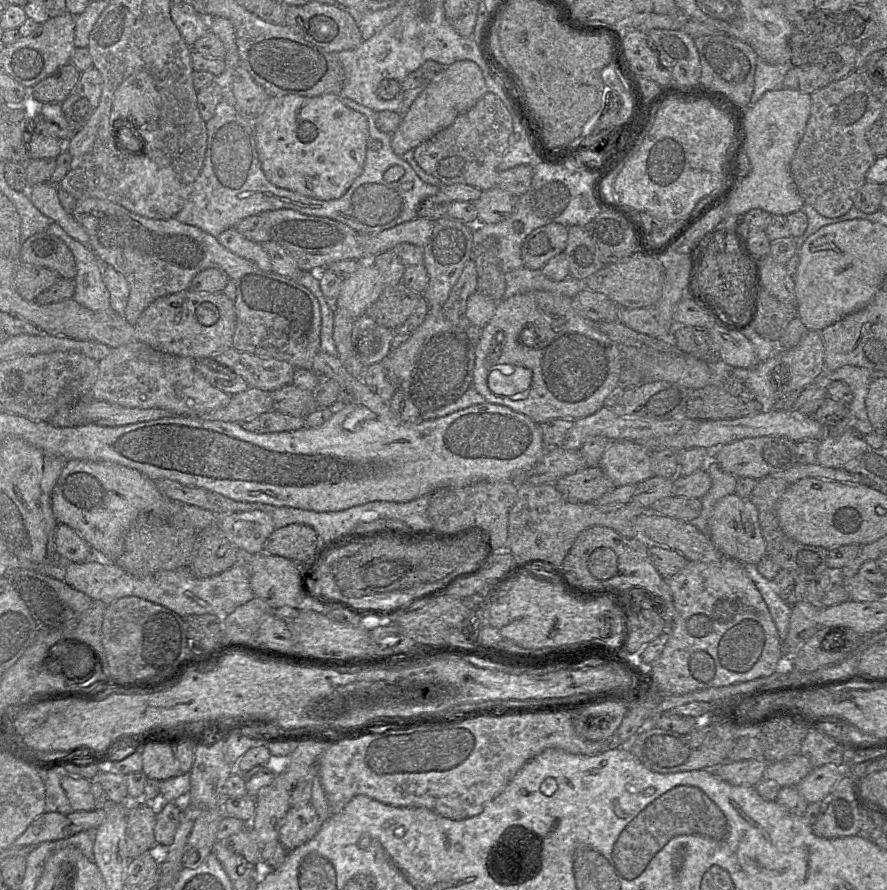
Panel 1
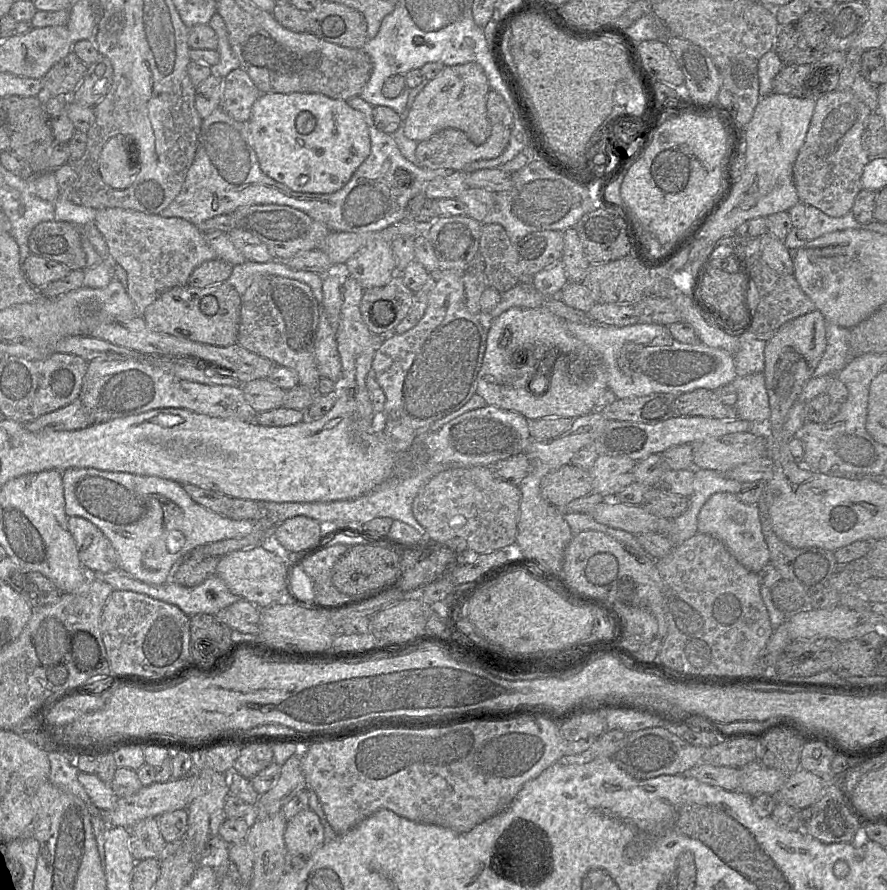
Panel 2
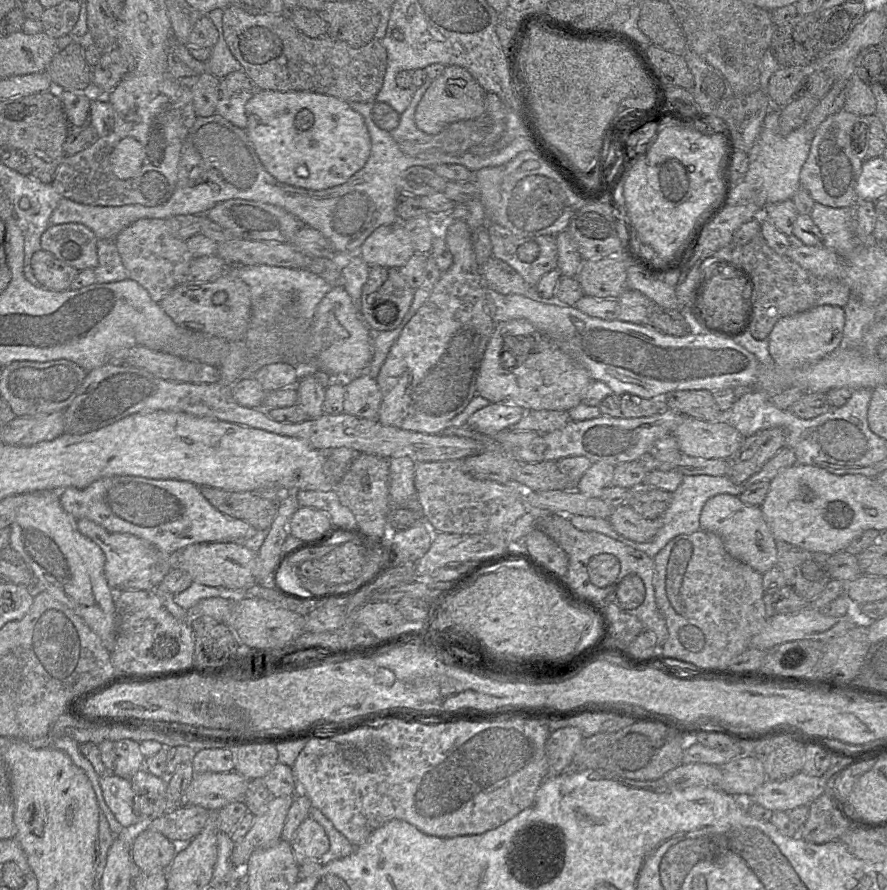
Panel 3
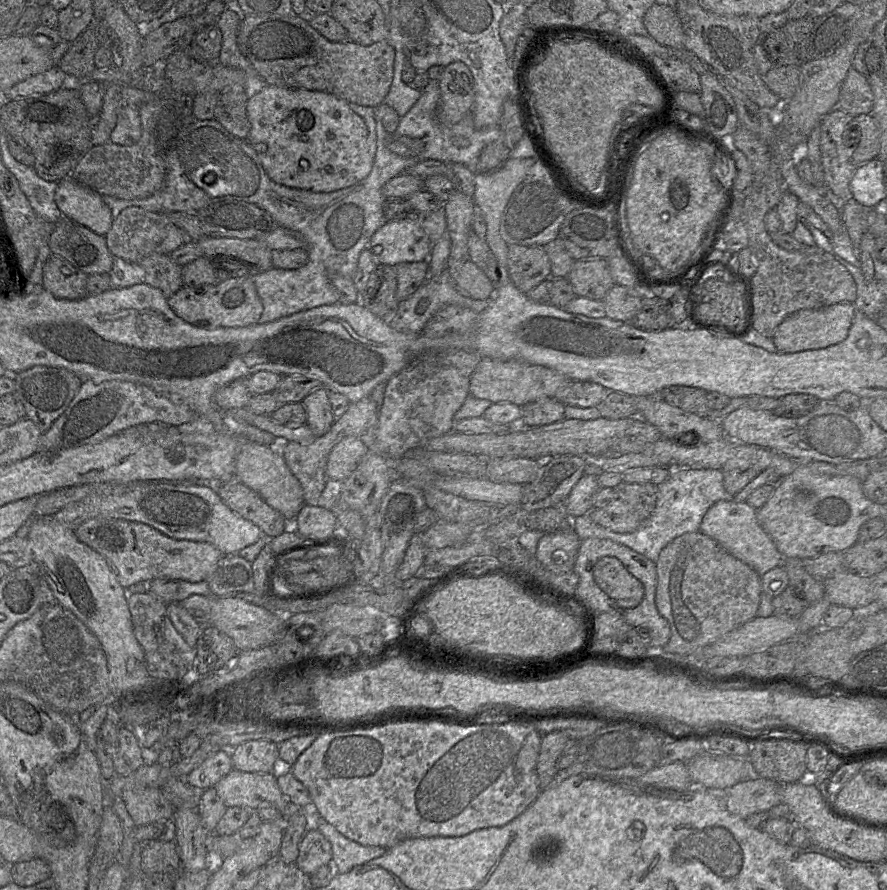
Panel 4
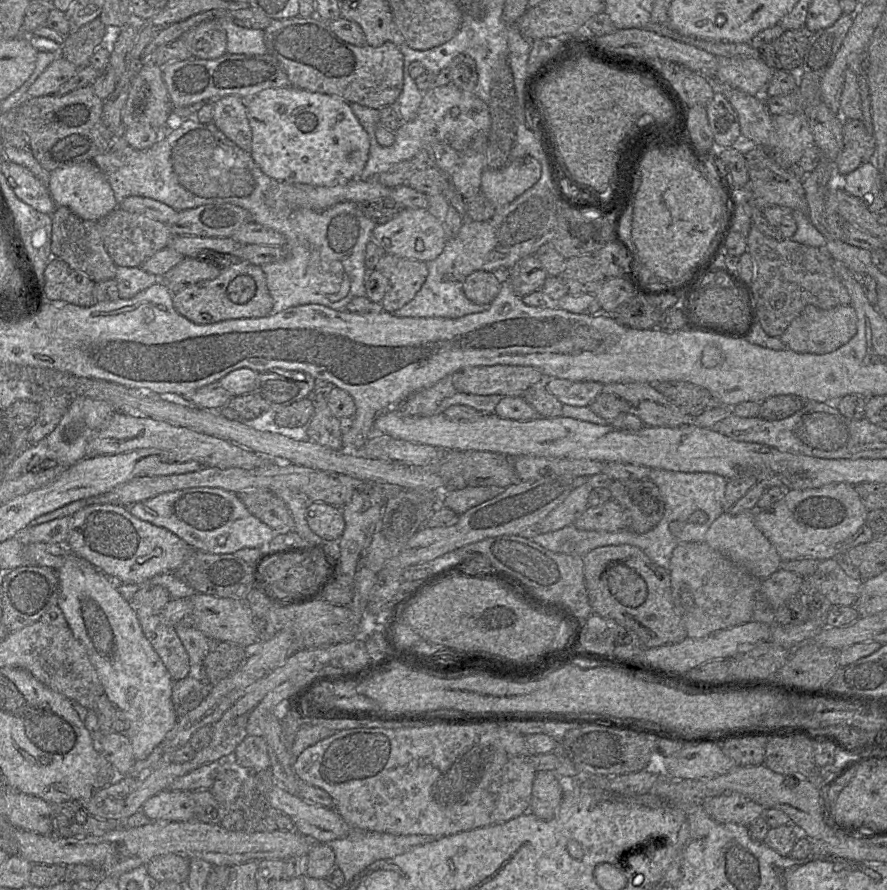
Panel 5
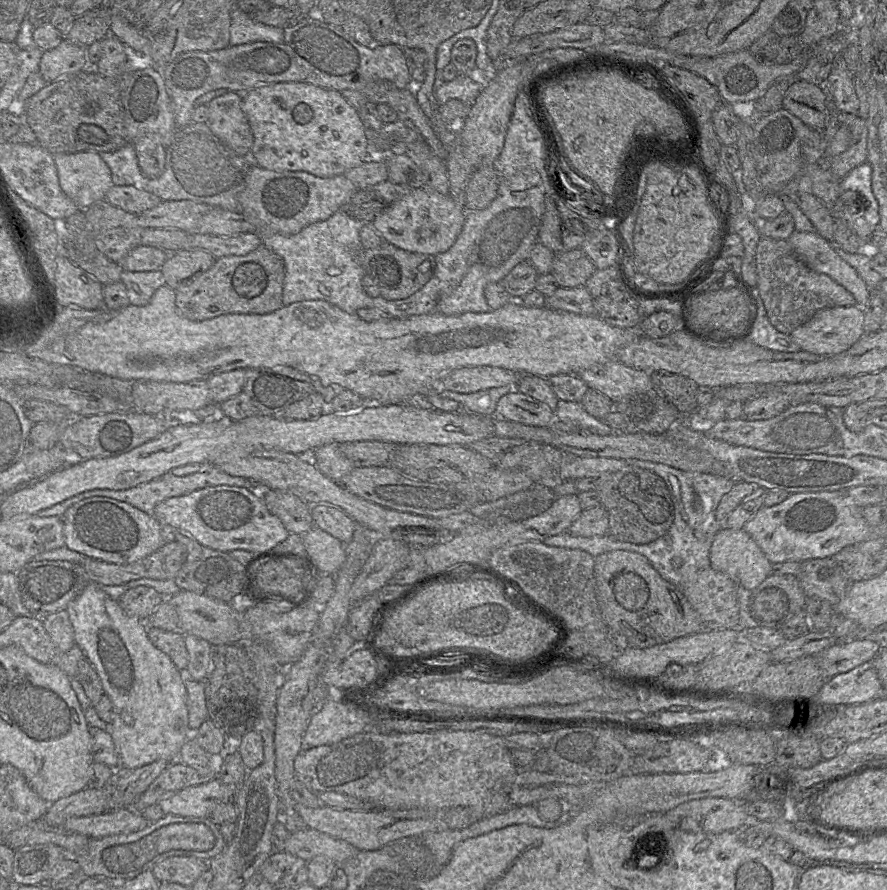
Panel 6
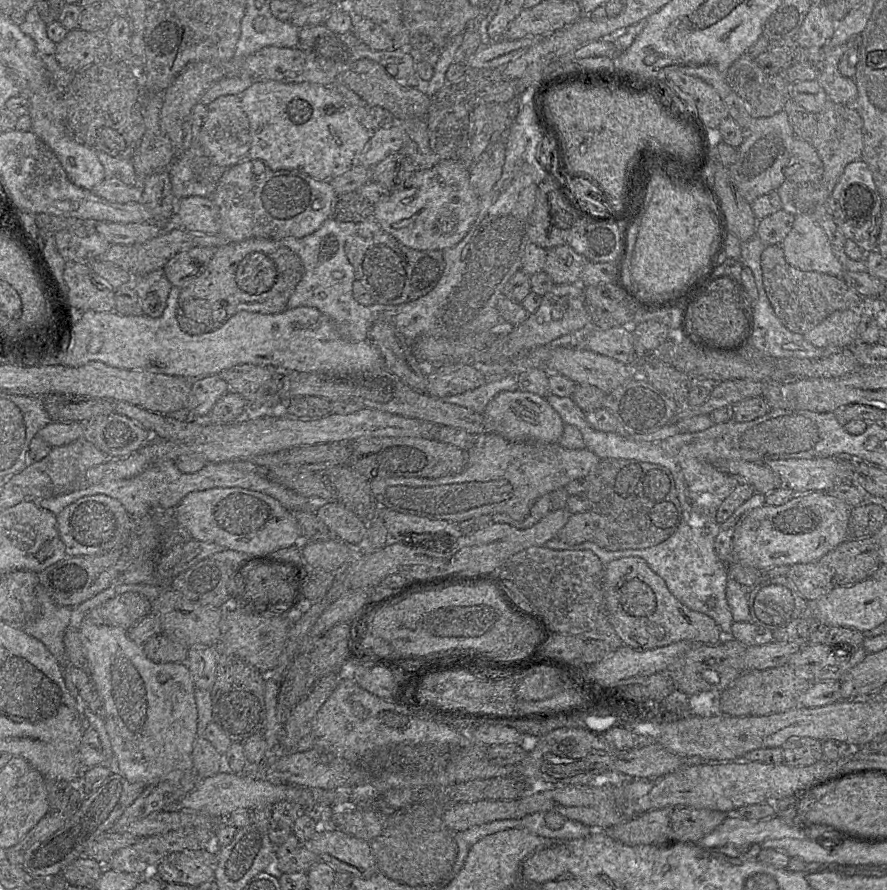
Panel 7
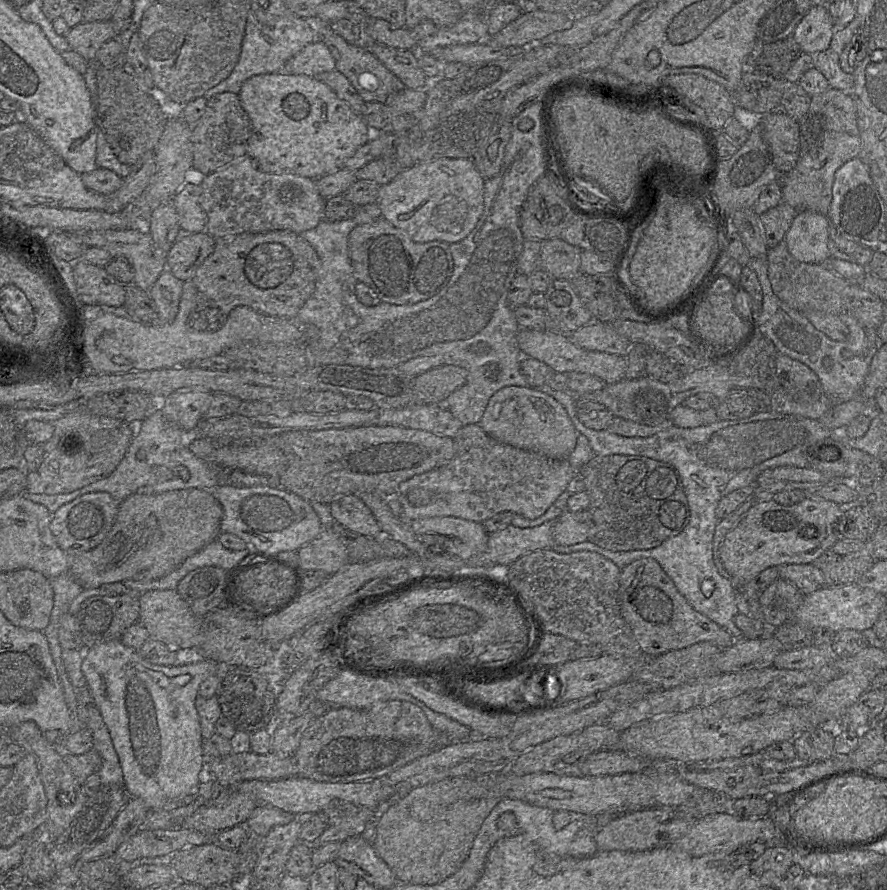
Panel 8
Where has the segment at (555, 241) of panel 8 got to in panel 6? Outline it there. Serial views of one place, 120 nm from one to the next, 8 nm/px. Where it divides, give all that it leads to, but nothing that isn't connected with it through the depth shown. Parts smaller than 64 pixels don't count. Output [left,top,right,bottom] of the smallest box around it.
[551,248,596,288]

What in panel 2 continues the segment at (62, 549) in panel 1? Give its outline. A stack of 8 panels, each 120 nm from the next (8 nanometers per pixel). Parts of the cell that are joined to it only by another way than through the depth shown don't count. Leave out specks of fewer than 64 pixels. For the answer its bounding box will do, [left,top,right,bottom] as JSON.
[67,516,116,573]

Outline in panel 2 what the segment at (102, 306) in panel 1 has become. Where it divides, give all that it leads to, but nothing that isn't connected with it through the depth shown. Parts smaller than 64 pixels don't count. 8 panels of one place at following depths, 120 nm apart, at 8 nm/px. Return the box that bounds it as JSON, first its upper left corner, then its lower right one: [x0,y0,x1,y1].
[83,237,114,289]

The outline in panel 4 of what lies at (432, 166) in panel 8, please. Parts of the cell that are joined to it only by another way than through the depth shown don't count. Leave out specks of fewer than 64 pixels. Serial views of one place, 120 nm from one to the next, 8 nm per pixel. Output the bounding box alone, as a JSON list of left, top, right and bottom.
[367,218,433,266]

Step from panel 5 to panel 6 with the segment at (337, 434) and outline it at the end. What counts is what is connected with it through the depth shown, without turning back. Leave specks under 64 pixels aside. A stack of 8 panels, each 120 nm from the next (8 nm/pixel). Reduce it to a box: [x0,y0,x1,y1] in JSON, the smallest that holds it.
[314,444,354,482]

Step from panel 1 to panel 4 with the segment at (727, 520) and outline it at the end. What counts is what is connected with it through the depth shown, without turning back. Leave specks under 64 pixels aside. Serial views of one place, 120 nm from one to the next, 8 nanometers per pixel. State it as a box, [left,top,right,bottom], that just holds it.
[700,501,784,576]

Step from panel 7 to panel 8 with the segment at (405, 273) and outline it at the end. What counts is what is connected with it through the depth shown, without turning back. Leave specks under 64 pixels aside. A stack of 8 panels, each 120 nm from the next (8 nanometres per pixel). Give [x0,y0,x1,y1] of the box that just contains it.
[347,217,454,304]

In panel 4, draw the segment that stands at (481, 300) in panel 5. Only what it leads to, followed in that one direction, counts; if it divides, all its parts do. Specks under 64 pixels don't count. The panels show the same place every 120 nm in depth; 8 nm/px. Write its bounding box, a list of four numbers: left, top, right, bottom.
[446,256,494,300]

